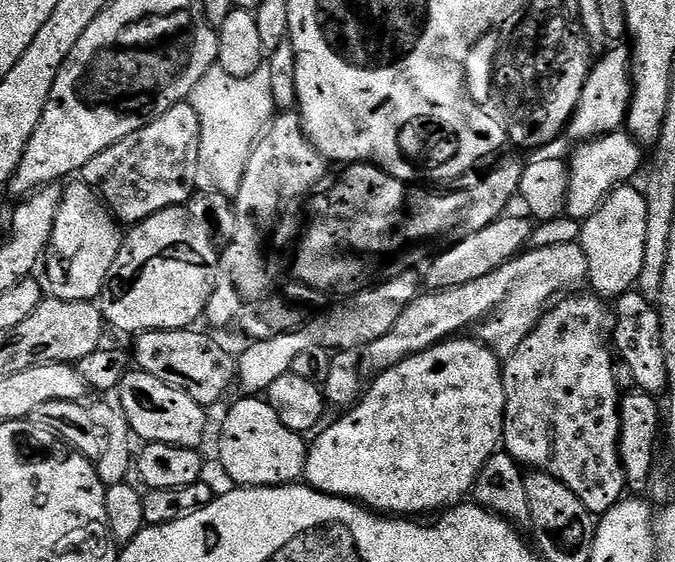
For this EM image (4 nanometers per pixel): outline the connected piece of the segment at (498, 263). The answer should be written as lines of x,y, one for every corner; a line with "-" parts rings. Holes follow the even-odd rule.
505,214
498,217
486,230
478,230
478,234
470,234
470,238
462,238
462,242
447,245
439,254
431,257
432,265
426,274
429,289
453,288
466,286
466,282
475,282
486,274
494,274
506,262
510,262
525,251
532,243
534,224
527,215
512,216
-
441,255
441,256
440,256

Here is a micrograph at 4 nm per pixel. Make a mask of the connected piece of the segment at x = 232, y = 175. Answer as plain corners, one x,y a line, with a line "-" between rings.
262,66
246,78
234,78
234,74
226,74
222,67
211,68
198,78
190,103
194,114
198,114
198,122
202,122
197,189
235,197
238,186
242,186
242,174
246,174
246,162
250,162
254,146
278,112
272,72
268,66

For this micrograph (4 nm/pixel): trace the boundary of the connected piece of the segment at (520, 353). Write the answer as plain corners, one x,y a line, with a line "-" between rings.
568,294
563,298
557,299
549,307
548,311
545,312
544,317
540,319
535,330
526,338
526,342
522,342
522,346
517,352
503,361
504,387
508,393
508,401
504,407
504,438
502,448
503,451
510,453
525,469
545,472
554,478
558,478
558,482
570,486
570,490
574,490
574,494
578,494
580,501
593,514
603,514
611,510
615,504
619,504
626,496
624,467
620,461
620,402
622,391
620,392
620,384
616,381
616,368
612,365
614,352
610,347
610,336
609,333
608,336
604,333
607,328
609,331
614,316
610,311
609,305
601,297
595,294
587,294
588,296
576,295
580,294

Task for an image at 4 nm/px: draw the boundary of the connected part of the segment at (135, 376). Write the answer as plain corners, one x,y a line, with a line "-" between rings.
129,370
120,383
119,396
119,411
131,435
136,435
140,442
169,444
179,448
201,447
200,443
208,432
208,416
204,413
207,411
205,405
194,402
190,394
185,394
183,390
174,390
174,386
166,386
166,382
154,378
154,374

